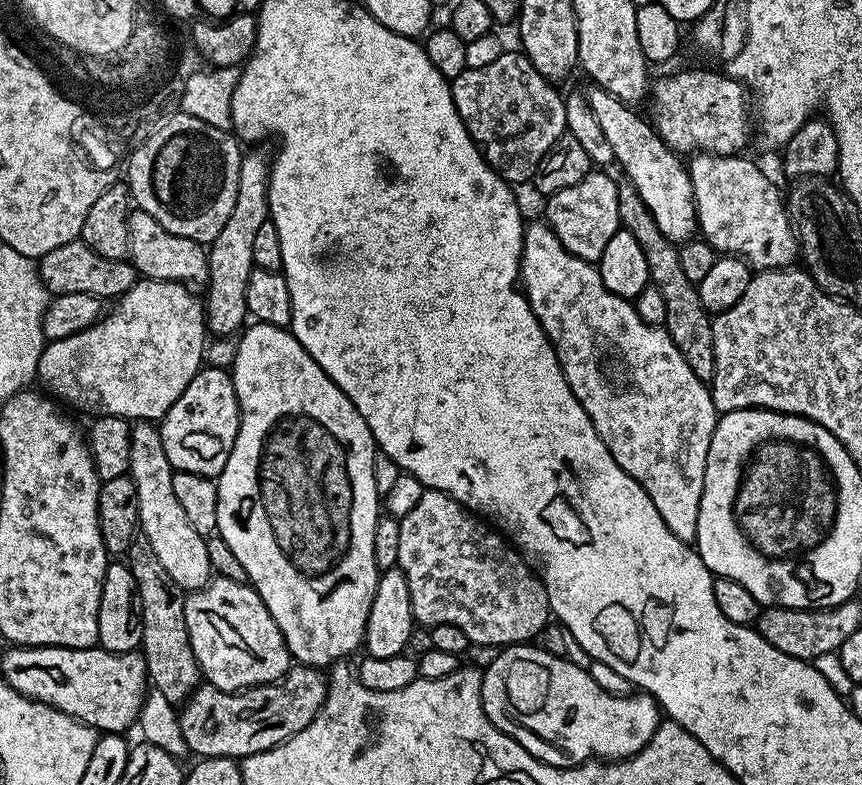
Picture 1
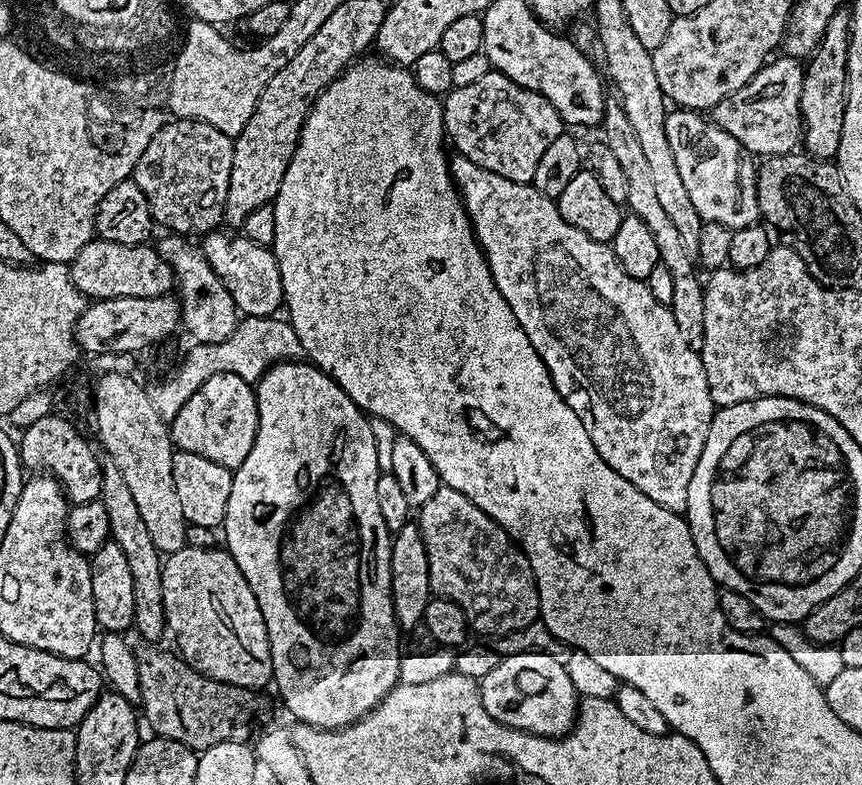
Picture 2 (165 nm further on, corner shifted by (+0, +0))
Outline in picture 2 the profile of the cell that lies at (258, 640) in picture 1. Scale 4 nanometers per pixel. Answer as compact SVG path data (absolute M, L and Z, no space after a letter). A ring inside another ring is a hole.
M185 546L177 552L167 553L162 564L162 602L167 631L176 639L179 655L195 672L201 672L210 680L253 690L260 690L264 683L272 680L270 638L266 634L258 598L254 598L254 590L250 590L238 562L234 562L223 547Z

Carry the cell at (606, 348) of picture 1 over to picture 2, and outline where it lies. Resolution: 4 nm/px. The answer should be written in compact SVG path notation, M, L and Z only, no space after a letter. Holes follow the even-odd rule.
M459 154L451 157L450 171L452 179L459 187L464 208L472 217L472 229L476 232L476 241L484 249L484 257L488 260L490 274L494 278L502 298L506 298L510 310L514 310L514 318L518 318L518 326L522 326L522 330L526 330L526 338L530 338L530 346L534 346L534 350L538 350L538 358L542 358L560 397L570 406L570 410L574 410L578 414L578 418L582 418L582 422L588 425L588 433L594 442L594 450L598 450L598 454L602 454L604 461L615 472L622 474L622 478L626 478L626 482L638 486L638 490L642 490L642 494L646 494L646 498L658 502L658 506L671 512L687 513L688 499L690 498L690 478L694 478L698 458L702 458L702 446L706 446L706 434L710 434L714 405L710 398L710 386L706 386L706 370L700 361L699 351L689 346L686 338L682 338L682 334L678 330L678 322L674 322L671 307L658 302L658 298L654 298L654 294L650 294L645 281L630 278L630 274L626 274L626 270L622 270L611 243L598 242L594 238L590 238L590 234L582 234L582 230L578 230L578 226L570 226L570 222L566 222L566 218L562 218L553 197L543 196L531 184L510 182L510 178L502 178L502 174L494 174L490 170L470 162L470 158Z

